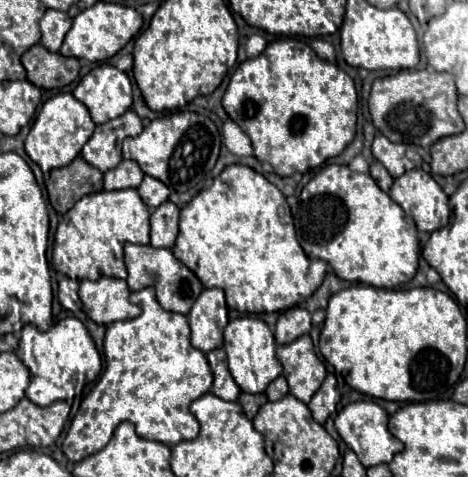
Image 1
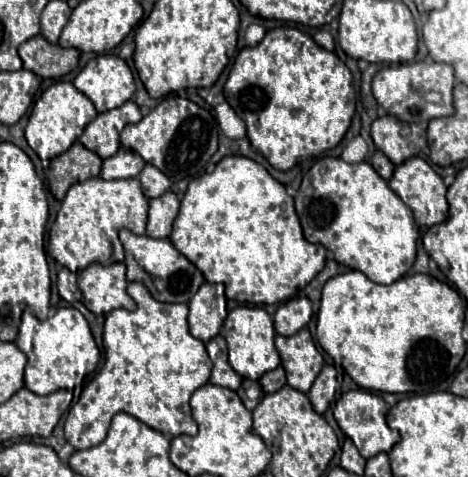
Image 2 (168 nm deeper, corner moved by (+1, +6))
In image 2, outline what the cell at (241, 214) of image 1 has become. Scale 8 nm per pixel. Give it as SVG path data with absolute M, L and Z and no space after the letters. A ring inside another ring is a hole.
M226 156L216 164L212 174L204 174L188 184L170 242L198 266L208 282L222 282L226 296L242 304L278 304L294 298L314 280L327 260L324 246L304 240L294 200L286 194L284 186L274 180L264 166L244 156Z

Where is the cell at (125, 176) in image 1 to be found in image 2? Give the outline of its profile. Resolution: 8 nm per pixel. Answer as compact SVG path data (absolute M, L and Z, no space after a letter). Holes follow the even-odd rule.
M120 148L114 156L106 158L102 164L100 176L104 180L122 180L122 178L136 178L146 162L132 150Z

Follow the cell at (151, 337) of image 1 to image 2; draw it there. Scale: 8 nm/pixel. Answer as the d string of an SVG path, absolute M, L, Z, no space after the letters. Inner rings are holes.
M128 282L128 294L136 300L138 308L134 312L120 308L120 310L112 310L106 316L103 330L104 366L84 386L80 400L66 414L64 434L66 434L66 440L76 450L98 446L106 438L112 416L118 412L132 414L134 418L162 432L164 436L172 436L172 438L180 434L194 436L198 432L188 400L194 390L198 390L210 380L212 362L208 358L204 342L190 334L188 306L186 304L164 304L164 302L154 300L150 292L146 290L146 286L142 286L142 282Z

